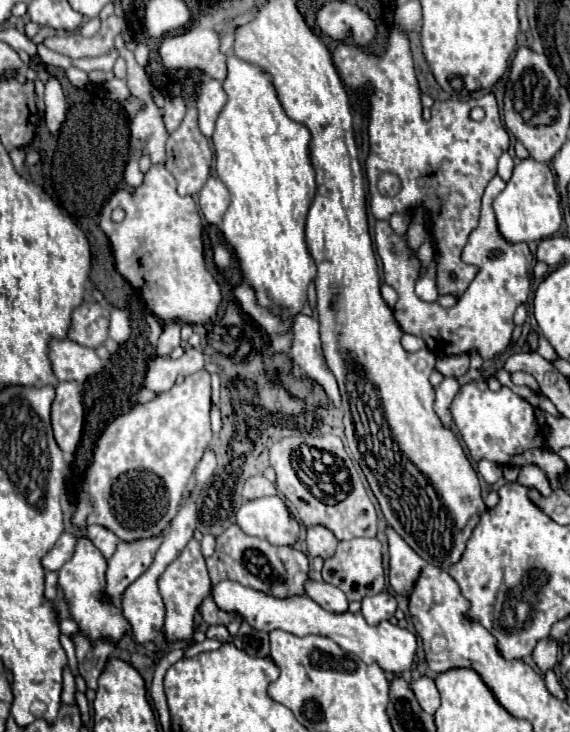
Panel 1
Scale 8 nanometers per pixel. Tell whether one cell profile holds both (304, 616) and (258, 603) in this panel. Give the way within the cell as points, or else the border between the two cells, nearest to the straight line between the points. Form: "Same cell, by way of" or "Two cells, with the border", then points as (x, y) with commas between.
Same cell, by way of (281, 609)

